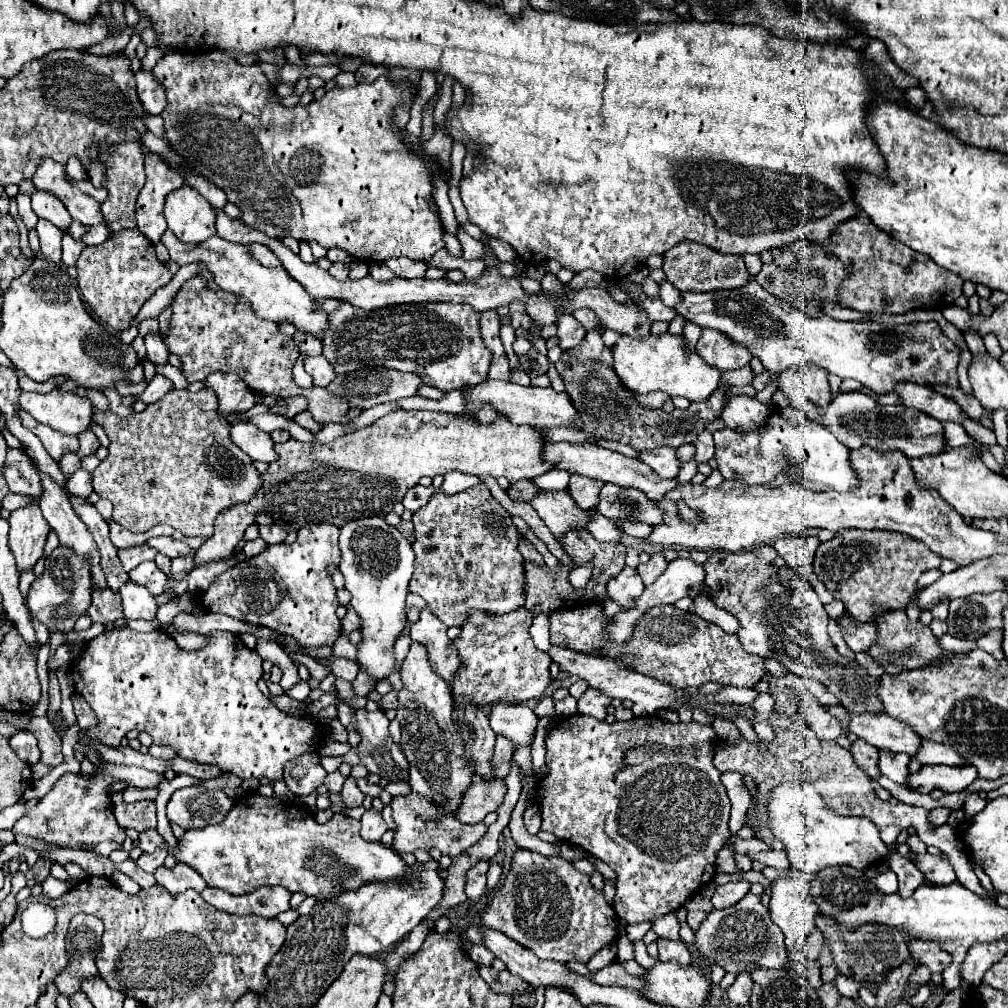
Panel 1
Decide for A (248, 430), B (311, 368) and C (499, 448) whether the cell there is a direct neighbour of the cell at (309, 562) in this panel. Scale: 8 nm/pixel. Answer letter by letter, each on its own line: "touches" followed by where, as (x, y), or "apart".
A: apart
B: apart
C: touches (319, 523)

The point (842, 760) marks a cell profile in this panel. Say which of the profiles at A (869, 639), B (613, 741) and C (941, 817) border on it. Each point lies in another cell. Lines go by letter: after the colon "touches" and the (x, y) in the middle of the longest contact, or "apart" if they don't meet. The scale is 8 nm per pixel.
A: apart
B: touches (712, 757)
C: touches (932, 825)

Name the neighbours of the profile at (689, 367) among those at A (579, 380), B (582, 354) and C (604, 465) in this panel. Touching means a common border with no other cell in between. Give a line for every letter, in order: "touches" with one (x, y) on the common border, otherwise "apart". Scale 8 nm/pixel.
A: touches (618, 378)
B: touches (612, 356)
C: apart

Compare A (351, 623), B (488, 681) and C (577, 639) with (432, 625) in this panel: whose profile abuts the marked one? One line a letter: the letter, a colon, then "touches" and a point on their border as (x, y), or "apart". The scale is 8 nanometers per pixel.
A: apart
B: touches (459, 660)
C: apart

